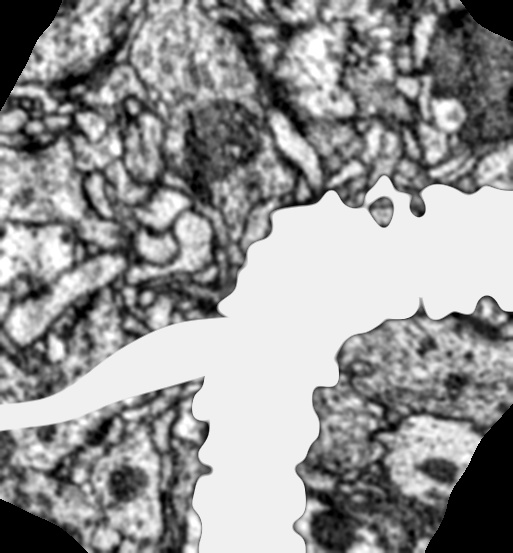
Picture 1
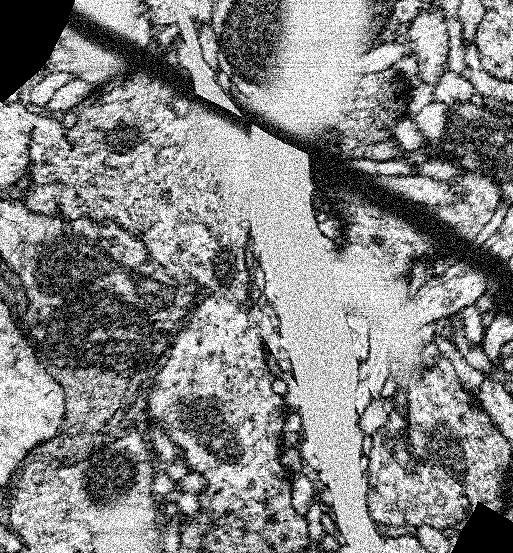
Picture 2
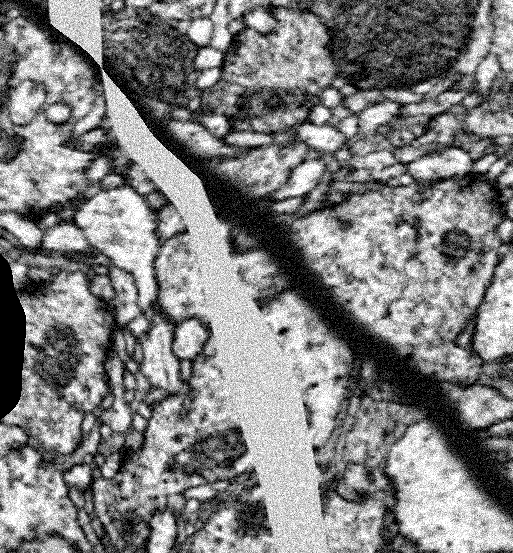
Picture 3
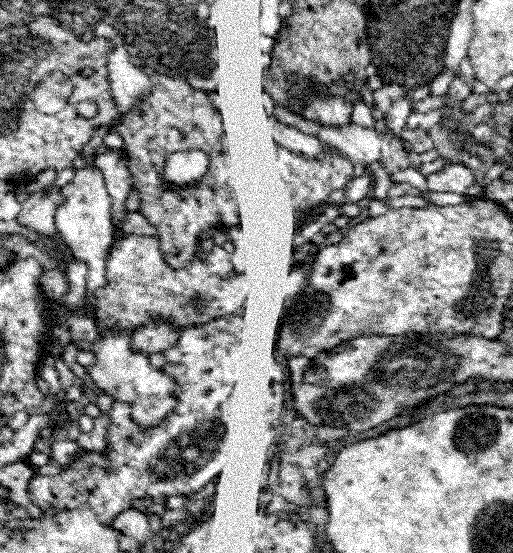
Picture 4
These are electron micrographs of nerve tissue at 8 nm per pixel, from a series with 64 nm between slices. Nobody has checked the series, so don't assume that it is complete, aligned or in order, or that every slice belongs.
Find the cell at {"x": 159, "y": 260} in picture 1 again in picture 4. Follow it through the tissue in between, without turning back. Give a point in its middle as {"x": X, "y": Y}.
{"x": 152, "y": 339}

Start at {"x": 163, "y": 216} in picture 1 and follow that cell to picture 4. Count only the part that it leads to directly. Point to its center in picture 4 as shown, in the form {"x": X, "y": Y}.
{"x": 127, "y": 377}

